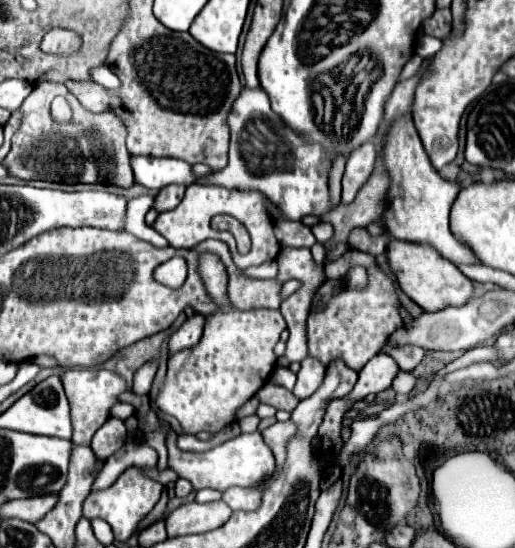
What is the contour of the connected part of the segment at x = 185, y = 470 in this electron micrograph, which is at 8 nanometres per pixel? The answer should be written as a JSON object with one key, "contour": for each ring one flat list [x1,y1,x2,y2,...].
{"contour":[[171,431,167,435,167,447,169,447,169,467,183,479,191,481,193,489,217,489,217,491,225,491,227,487,253,487,259,485,261,481,269,479,273,475,275,469,275,459,273,453,269,449,269,445,265,443,261,431,253,431,253,433,241,433,235,439,225,441,223,445,217,445,209,451,197,453,197,451,181,451,175,445,177,433]]}

